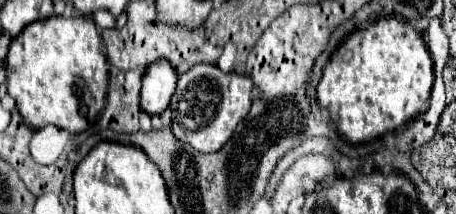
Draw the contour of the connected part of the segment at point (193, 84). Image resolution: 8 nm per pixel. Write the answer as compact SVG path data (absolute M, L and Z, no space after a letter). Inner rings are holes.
M195 64L179 76L177 92L171 98L171 126L179 140L191 144L199 152L219 152L235 132L237 124L249 114L253 102L253 80L237 72L221 72L215 64Z

